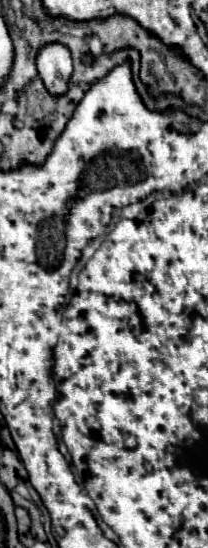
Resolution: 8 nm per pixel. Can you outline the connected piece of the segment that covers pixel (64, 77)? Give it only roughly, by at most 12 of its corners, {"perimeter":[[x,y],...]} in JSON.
{"perimeter":[[45,45],[37,71],[45,89],[65,95],[73,73],[69,49]]}

